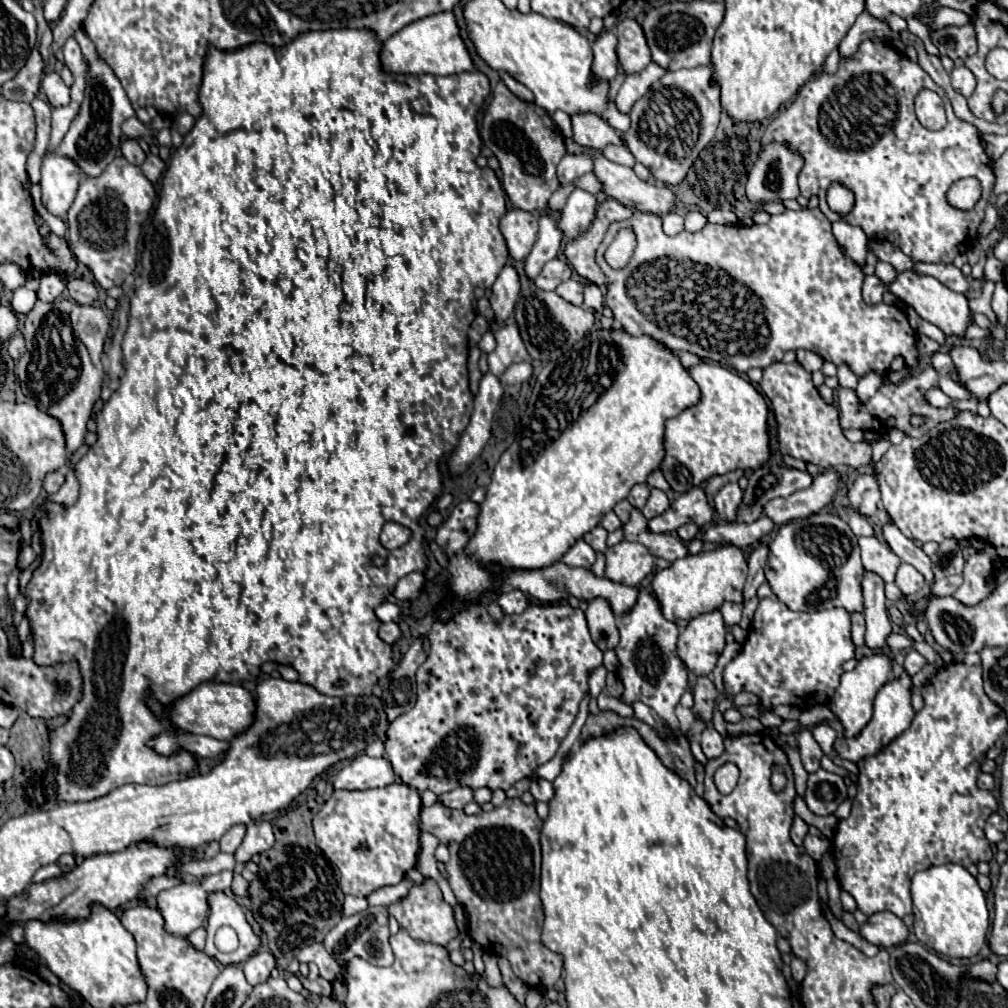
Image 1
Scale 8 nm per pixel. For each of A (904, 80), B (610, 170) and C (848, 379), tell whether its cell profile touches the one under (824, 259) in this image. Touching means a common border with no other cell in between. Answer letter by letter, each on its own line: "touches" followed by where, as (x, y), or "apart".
A: touches (824, 215)
B: touches (646, 213)
C: touches (850, 367)

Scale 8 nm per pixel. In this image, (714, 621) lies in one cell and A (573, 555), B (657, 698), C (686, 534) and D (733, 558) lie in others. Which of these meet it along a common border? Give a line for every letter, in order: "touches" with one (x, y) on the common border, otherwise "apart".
A: apart
B: touches (679, 655)
C: apart
D: touches (703, 614)

